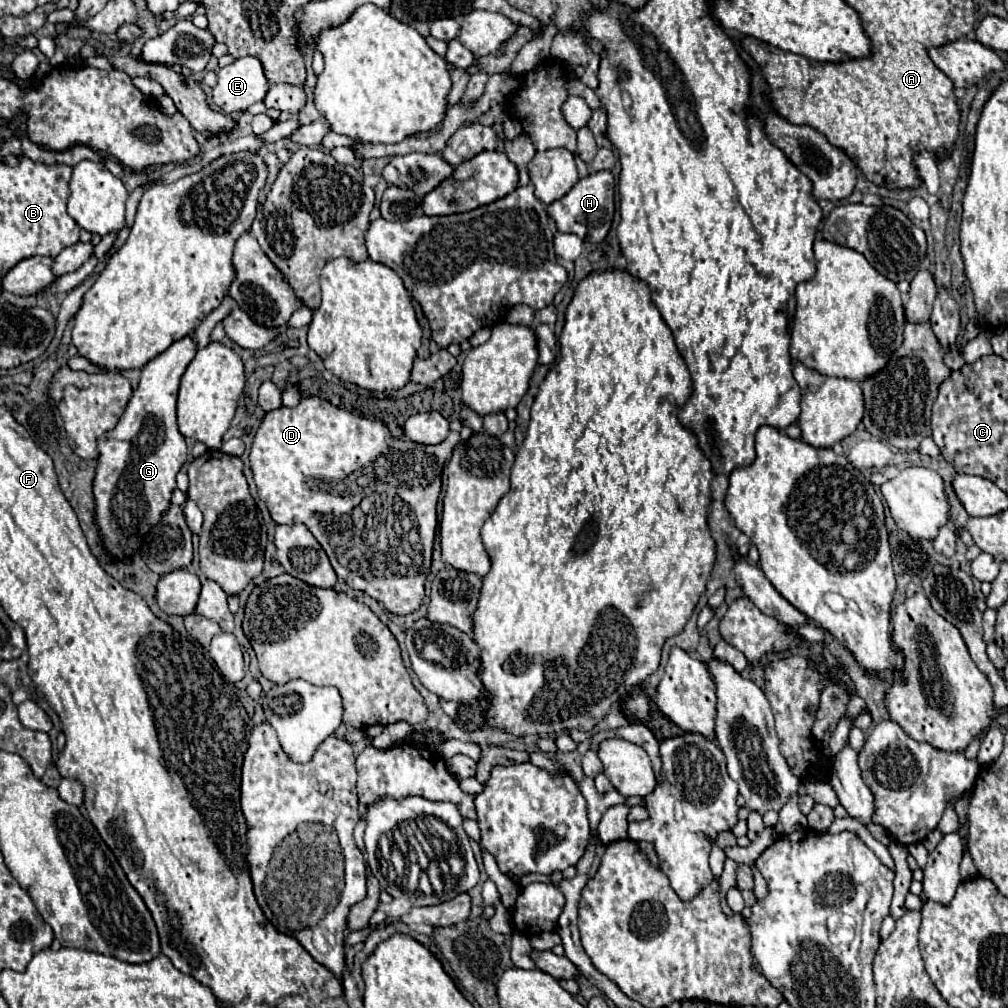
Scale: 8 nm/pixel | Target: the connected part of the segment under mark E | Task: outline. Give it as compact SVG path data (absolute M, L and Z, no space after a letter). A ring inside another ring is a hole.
M237 58L233 64L217 72L217 86L211 90L213 102L221 112L245 112L255 102L261 102L269 90L267 78L257 58Z

